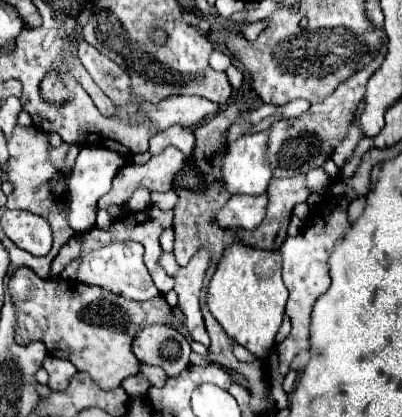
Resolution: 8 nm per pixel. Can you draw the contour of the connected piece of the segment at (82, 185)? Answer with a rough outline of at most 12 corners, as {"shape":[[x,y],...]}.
{"shape":[[83,146],[67,184],[67,220],[75,232],[95,226],[97,200],[125,158]]}

